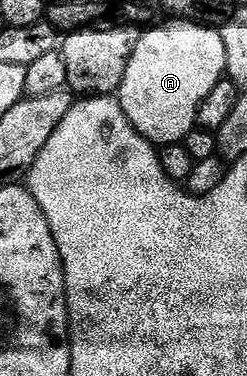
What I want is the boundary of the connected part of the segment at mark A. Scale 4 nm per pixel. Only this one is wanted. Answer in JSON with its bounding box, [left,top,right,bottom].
[117,21,225,145]

